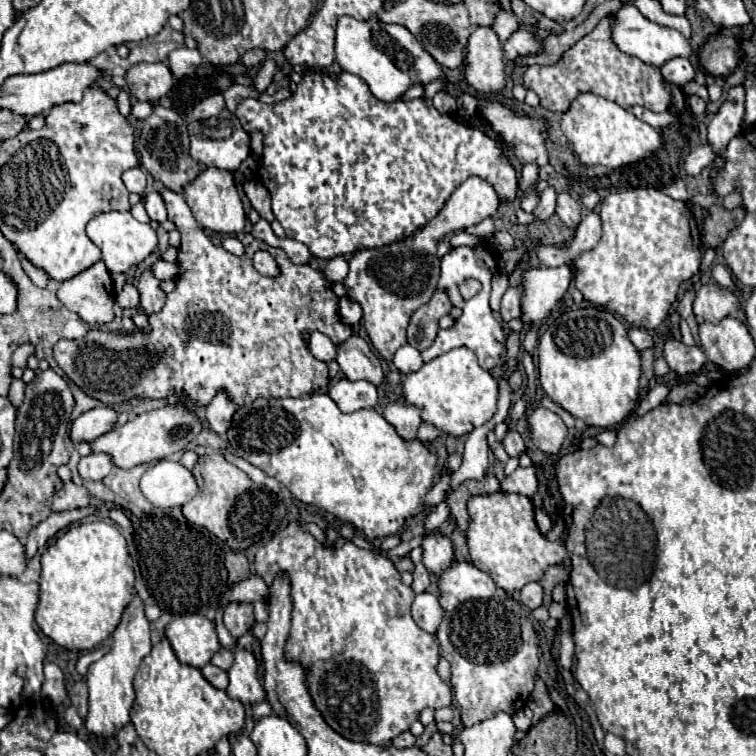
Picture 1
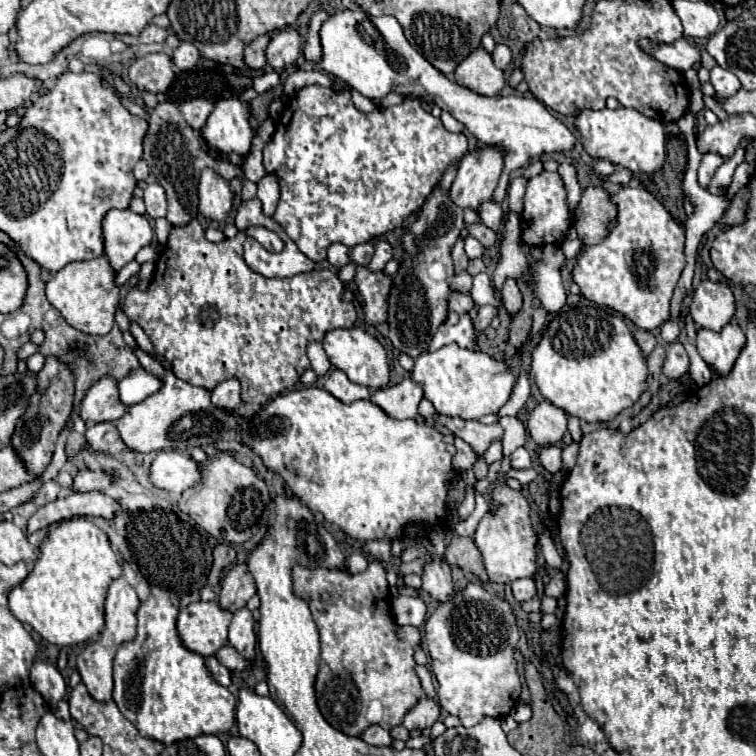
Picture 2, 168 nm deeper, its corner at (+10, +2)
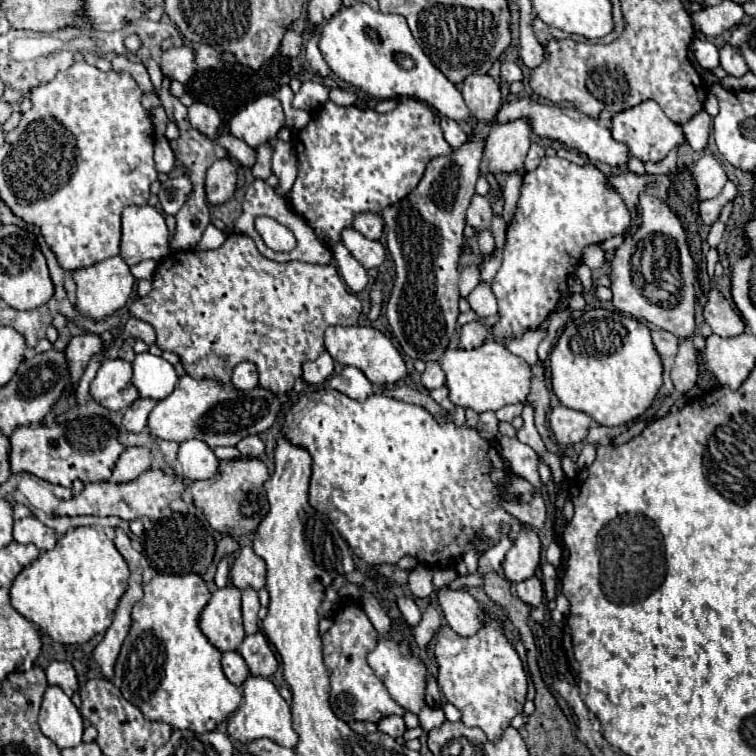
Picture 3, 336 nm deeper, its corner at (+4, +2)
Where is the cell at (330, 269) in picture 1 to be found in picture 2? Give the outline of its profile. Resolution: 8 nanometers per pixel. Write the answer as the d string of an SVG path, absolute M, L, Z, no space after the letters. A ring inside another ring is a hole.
M340 242L332 244L332 246L328 248L328 262L330 262L332 266L336 266L336 268L346 266L346 264L350 262L350 248L348 248L348 246L342 246Z

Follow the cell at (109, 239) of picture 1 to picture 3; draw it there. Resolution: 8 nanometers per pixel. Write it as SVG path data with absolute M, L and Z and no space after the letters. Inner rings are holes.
M128 206L122 212L120 256L128 266L140 260L162 260L170 254L164 216L152 206Z

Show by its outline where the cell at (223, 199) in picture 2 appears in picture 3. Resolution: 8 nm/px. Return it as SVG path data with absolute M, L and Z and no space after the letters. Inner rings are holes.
M230 160L214 162L206 172L206 200L208 204L224 204L236 190L236 166Z

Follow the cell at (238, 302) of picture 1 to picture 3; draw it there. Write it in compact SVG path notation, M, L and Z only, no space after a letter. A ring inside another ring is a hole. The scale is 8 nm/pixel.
M230 234L224 246L216 250L172 250L160 260L152 290L136 298L130 308L136 308L138 320L148 322L156 330L156 344L160 350L170 350L180 356L188 376L196 380L212 378L228 382L234 366L248 360L258 368L258 386L272 394L290 392L294 380L302 374L302 364L316 360L324 352L324 330L330 324L356 326L362 314L362 302L348 290L332 264L272 262L264 258L244 234Z

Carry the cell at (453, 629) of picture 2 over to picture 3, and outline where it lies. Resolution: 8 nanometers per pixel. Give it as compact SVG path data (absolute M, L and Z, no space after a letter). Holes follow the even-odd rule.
M482 610L480 630L472 636L460 636L450 626L442 626L434 640L438 660L438 686L444 698L462 712L466 726L478 726L490 742L496 742L512 718L522 712L528 692L528 678L514 646L504 636L498 612Z

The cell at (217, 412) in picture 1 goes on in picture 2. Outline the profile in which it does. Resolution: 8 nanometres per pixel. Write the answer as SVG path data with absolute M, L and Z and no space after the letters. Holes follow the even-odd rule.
M238 378L224 380L222 384L218 384L212 390L212 404L220 406L220 408L236 412L238 406L240 406L240 402L242 400L240 400L240 382L238 382Z

